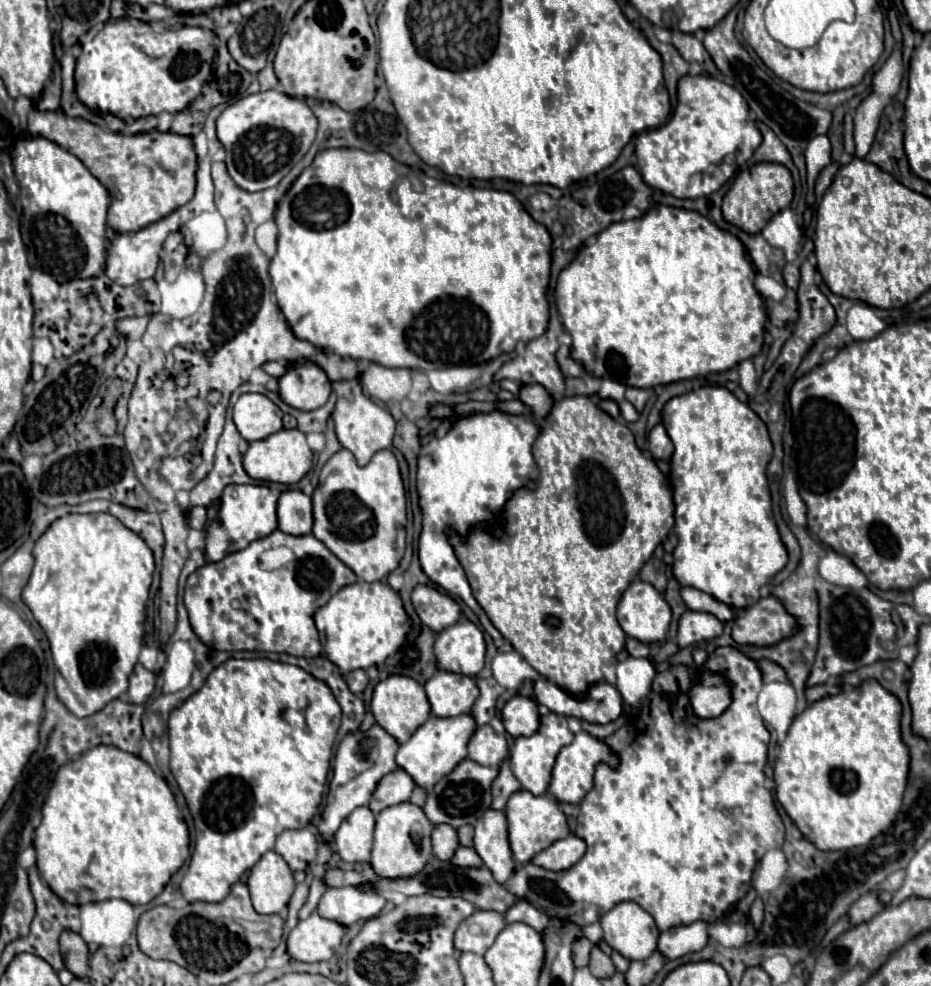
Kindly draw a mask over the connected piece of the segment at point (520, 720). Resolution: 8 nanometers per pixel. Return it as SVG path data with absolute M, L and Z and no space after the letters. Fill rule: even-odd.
M513 696L503 708L503 724L511 736L531 736L539 728L537 702L525 696Z

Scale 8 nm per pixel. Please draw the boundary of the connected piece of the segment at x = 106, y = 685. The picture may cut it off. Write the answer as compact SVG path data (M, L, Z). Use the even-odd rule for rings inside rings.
M67 514L59 520L55 520L47 528L47 532L37 540L37 544L33 548L33 556L35 556L35 566L33 566L33 572L31 572L31 578L29 578L27 586L23 588L23 602L31 608L35 620L41 624L43 632L49 638L55 668L54 687L57 698L75 716L81 716L81 718L91 716L93 712L99 712L105 704L109 704L111 700L115 700L115 698L119 698L121 694L127 692L127 680L129 680L129 674L133 672L133 666L137 664L141 644L143 644L145 602L149 598L151 576L153 576L153 570L155 570L153 552L149 552L149 546L137 534L129 532L129 528L125 528L119 520L113 520L113 516L109 516L109 514Z

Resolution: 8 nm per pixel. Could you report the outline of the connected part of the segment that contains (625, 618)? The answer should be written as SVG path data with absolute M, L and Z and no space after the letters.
M633 580L625 590L619 606L617 620L627 636L641 642L665 640L671 622L671 608L649 582Z

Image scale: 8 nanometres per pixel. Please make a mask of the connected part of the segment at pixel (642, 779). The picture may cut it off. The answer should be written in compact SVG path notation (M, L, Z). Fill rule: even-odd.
M719 648L713 656L709 656L709 660L703 666L707 670L713 670L713 672L725 672L725 676L729 678L729 684L733 686L733 702L725 710L725 714L721 714L715 720L695 718L695 714L691 710L691 704L689 704L689 698L687 698L687 690L693 682L695 668L671 666L667 672L657 674L655 682L653 682L653 690L647 696L647 700L643 702L641 712L637 716L633 716L631 722L627 722L613 736L605 738L605 742L611 746L611 750L615 754L619 754L621 764L619 764L617 770L609 768L607 764L599 764L597 772L595 772L593 790L581 802L581 812L577 816L575 834L580 838L585 838L585 842L587 842L585 856L575 866L571 866L567 870L561 870L561 872L551 872L551 870L545 870L537 864L517 866L513 876L505 882L505 888L509 892L513 892L515 896L519 896L523 900L529 900L537 910L545 912L547 916L555 916L555 918L561 918L561 920L571 920L571 922L577 922L581 926L597 922L609 908L613 908L613 904L619 904L621 900L633 900L633 902L641 904L641 908L645 908L657 920L657 926L661 928L661 932L669 930L669 928L675 928L675 926L689 926L697 920L713 924L723 916L723 912L731 904L735 904L737 900L741 900L747 894L747 890L751 888L751 874L753 874L755 864L761 860L761 856L767 850L781 848L783 846L783 834L785 834L785 828L783 828L781 816L777 812L775 800L773 800L771 792L765 788L765 772L763 770L765 770L765 764L767 764L769 730L765 728L763 718L759 716L759 710L757 710L757 694L759 694L763 682L761 682L761 672L759 672L757 664L753 660L749 660L747 656L743 656L737 648Z

